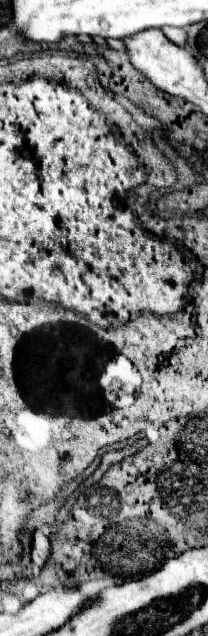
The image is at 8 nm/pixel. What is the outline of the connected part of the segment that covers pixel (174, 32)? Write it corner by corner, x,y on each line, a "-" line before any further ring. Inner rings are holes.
164,27
162,31
164,31
164,35
166,35
172,43
176,43
178,47
186,47
186,41
188,41
188,33
186,33
186,29
172,29
172,27

